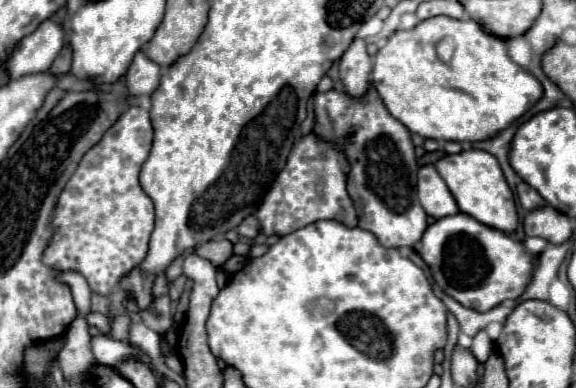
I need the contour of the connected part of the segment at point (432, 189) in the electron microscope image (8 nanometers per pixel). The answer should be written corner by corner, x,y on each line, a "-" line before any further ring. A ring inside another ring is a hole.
423,166
419,170
419,202
423,210
433,218
443,218
449,214
457,214
459,206
445,186
443,178
437,174
435,166

